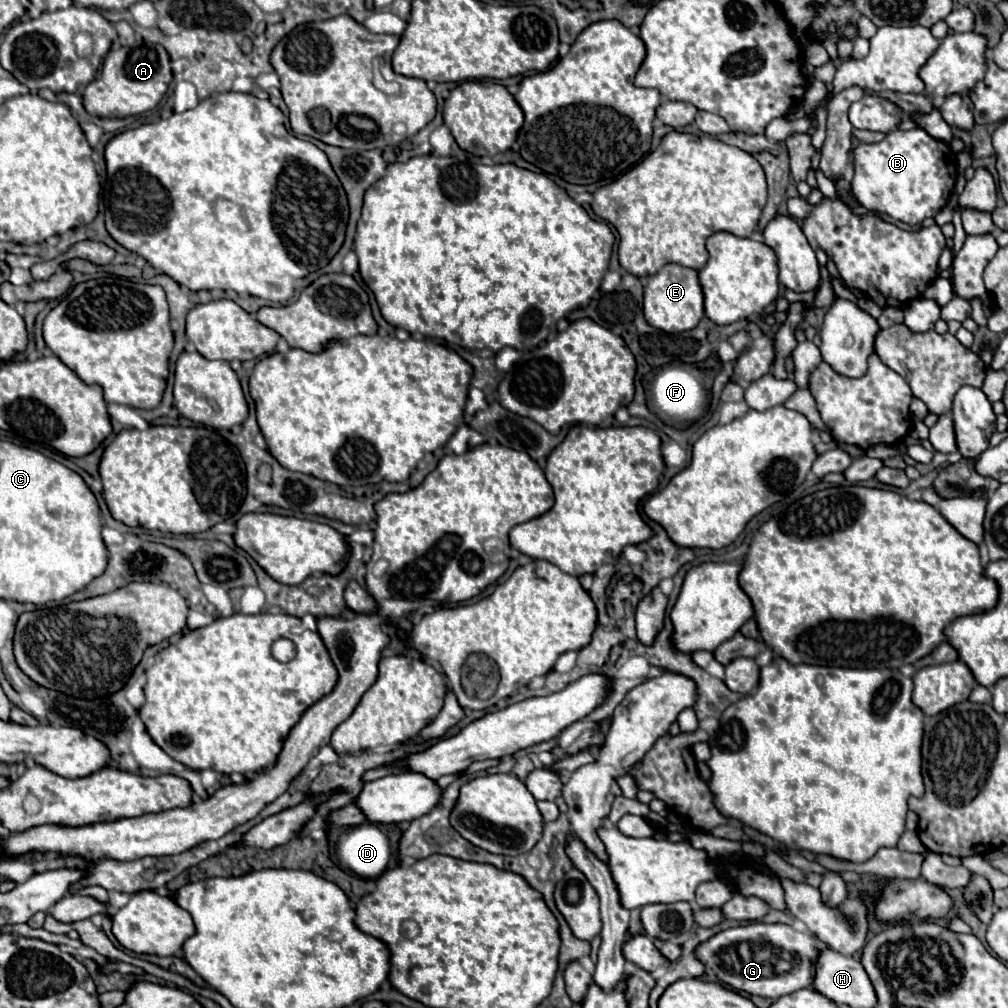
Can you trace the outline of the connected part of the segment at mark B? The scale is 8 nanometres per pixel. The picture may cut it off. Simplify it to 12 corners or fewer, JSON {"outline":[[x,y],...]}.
{"outline":[[924,128],[854,150],[852,192],[904,224],[934,218],[956,154]]}

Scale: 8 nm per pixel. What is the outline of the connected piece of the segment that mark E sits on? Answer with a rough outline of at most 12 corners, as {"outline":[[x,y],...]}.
{"outline":[[666,264],[644,286],[648,324],[670,334],[704,318],[698,272]]}

